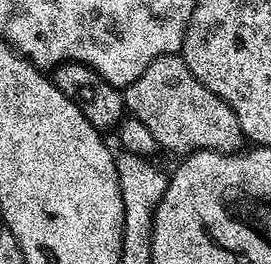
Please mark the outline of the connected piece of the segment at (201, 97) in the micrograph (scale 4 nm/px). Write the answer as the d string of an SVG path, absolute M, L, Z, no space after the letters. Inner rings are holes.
M174 53L153 59L153 63L149 63L145 71L141 71L138 79L123 89L123 104L130 116L141 119L141 123L149 127L153 139L157 139L160 150L168 149L171 153L186 155L198 153L201 149L212 149L214 153L234 153L244 148L245 138L241 131L241 123L237 123L237 115L233 115L229 103L225 103L216 93L209 91L209 87L205 87L205 83L198 81L193 71L189 71L182 56Z

